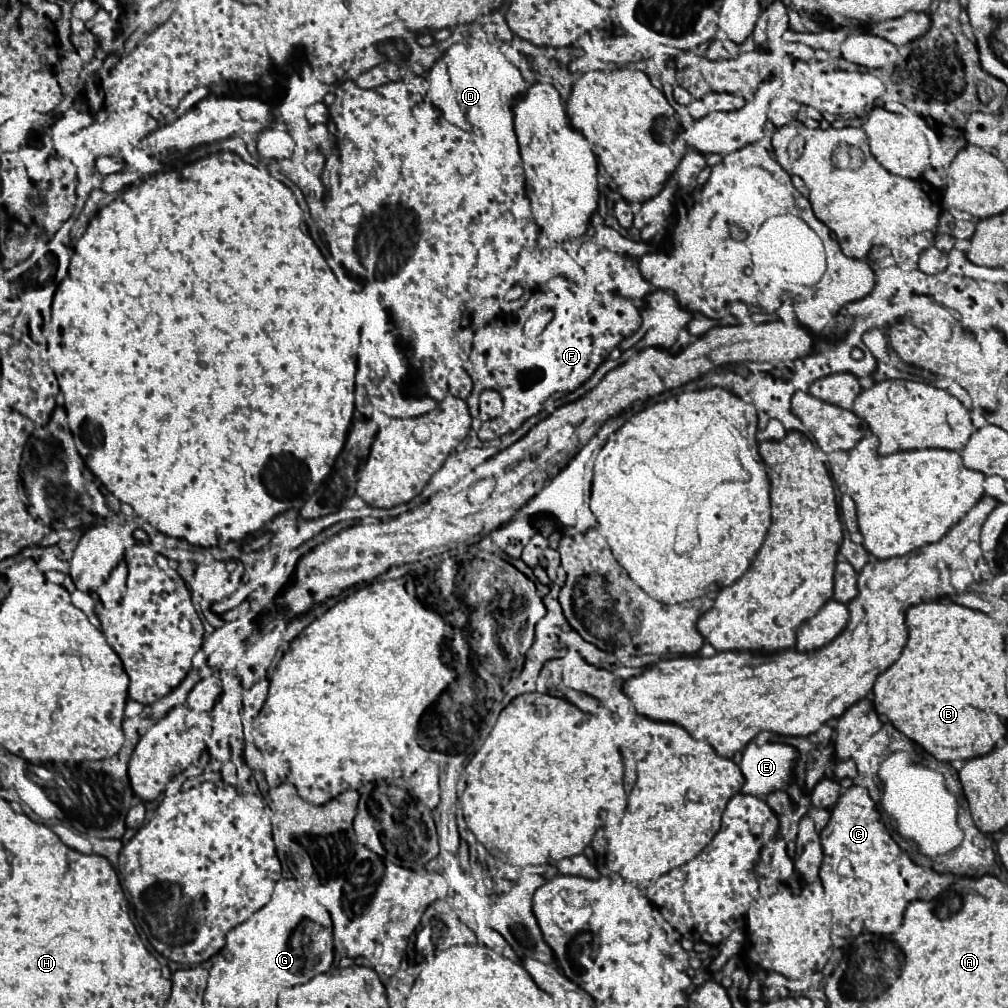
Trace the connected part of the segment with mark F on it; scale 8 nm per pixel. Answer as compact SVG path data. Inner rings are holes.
M568 240L564 242L564 248L584 268L588 278L584 286L572 284L564 278L552 278L546 284L546 290L533 292L525 305L516 314L506 318L506 322L502 318L496 318L474 334L474 350L470 352L466 364L466 374L474 382L474 394L492 388L504 398L504 414L500 418L484 422L478 430L478 438L482 442L490 442L496 436L520 428L524 420L546 410L556 396L578 388L592 376L596 366L608 358L612 348L616 348L624 338L634 334L642 324L640 310L634 302L646 296L650 284L640 276L638 260L618 256L606 248L600 248L594 240Z

